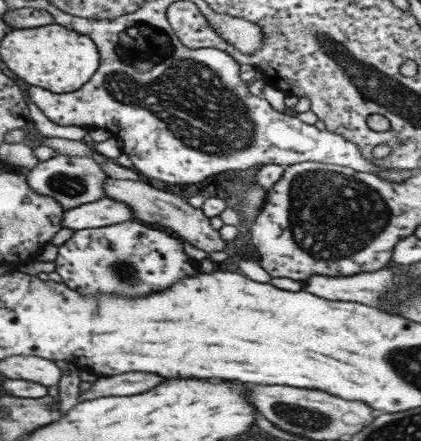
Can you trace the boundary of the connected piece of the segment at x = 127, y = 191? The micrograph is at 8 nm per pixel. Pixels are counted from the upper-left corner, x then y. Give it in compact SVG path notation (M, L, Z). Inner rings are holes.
M107 177L105 179L105 197L113 198L117 202L129 204L129 210L133 212L133 216L144 224L160 224L170 228L174 235L178 236L182 241L187 240L195 248L210 254L211 252L219 252L224 250L227 242L221 238L219 230L213 230L210 218L203 214L201 209L197 209L189 205L189 202L181 198L181 196L166 190L154 188L149 183L141 180L121 180Z

